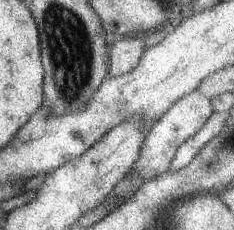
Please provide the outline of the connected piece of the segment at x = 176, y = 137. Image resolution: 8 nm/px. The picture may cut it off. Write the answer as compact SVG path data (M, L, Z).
M197 89L178 98L158 118L157 122L143 139L139 156L132 164L129 174L126 175L127 178L119 180L107 197L117 198L117 196L121 196L122 199L117 202L117 205L120 205L143 182L149 181L151 178L155 178L155 176L167 171L169 162L177 147L182 142L185 142L189 136L193 136L205 124L205 120L207 120L212 112L210 100Z

